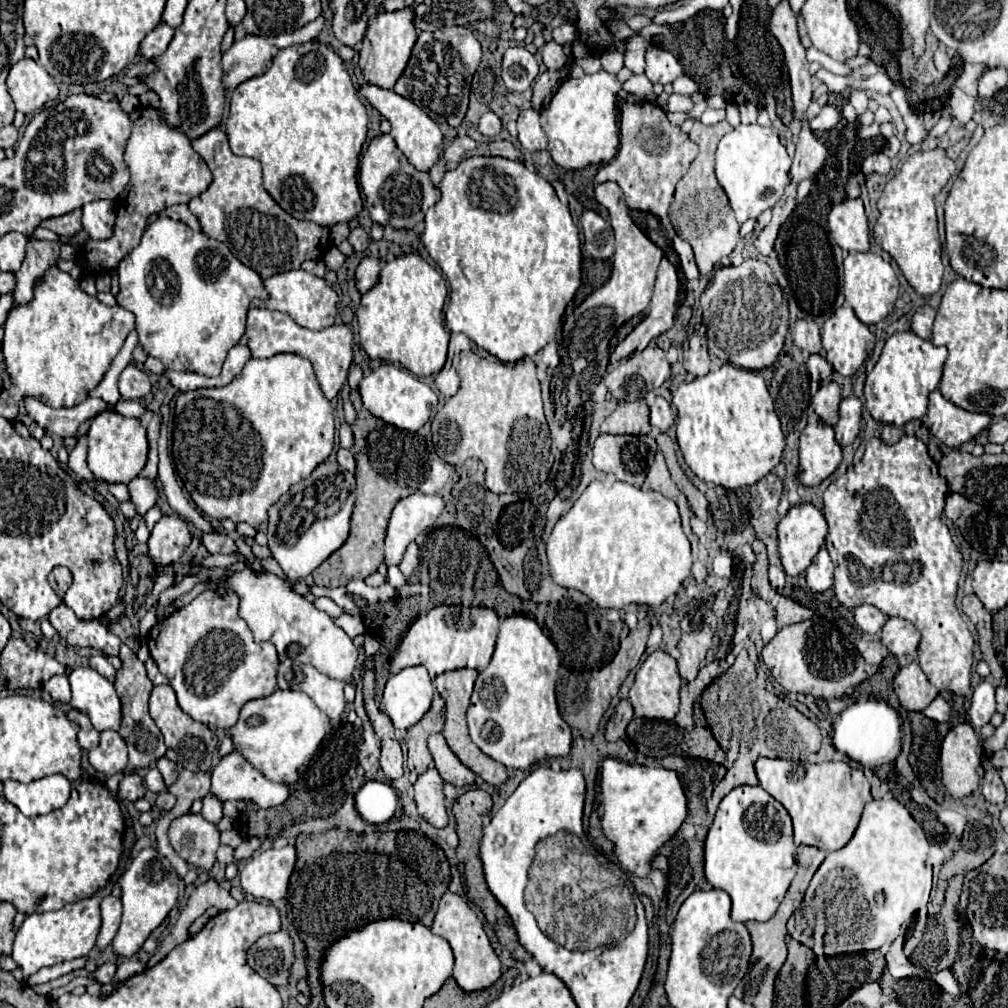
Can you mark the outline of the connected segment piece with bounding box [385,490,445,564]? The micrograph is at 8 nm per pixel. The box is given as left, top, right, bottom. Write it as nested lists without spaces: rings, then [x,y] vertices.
[[[413,492],[397,502],[393,508],[387,538],[385,538],[385,562],[399,564],[403,548],[415,540],[417,534],[429,530],[439,514],[445,510],[445,500],[439,494]]]

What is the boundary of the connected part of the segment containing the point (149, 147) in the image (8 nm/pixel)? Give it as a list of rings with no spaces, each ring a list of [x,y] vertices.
[[[137,106],[131,114],[133,132],[127,140],[125,148],[125,162],[131,172],[131,180],[117,202],[117,222],[113,226],[113,236],[107,240],[93,240],[89,238],[79,254],[81,268],[91,272],[109,272],[115,270],[119,260],[127,256],[141,238],[141,220],[147,220],[151,214],[159,214],[169,206],[187,204],[195,196],[203,194],[213,174],[201,156],[191,148],[191,142],[181,132],[171,132],[163,120],[159,120],[159,110]]]

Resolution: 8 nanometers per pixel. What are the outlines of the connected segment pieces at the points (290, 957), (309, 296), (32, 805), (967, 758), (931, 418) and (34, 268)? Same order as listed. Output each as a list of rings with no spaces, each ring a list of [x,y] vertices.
[[[285,930],[267,934],[249,948],[251,968],[277,988],[289,982],[293,962],[295,962],[293,938]]]
[[[289,270],[289,272],[281,272],[267,278],[265,288],[269,292],[269,300],[265,302],[265,308],[285,312],[299,326],[309,328],[309,330],[323,330],[327,326],[333,326],[339,298],[337,298],[337,292],[331,286],[327,286],[323,278],[305,270]]]
[[[63,774],[45,776],[29,784],[7,780],[3,782],[3,786],[5,798],[15,804],[25,816],[49,814],[65,806],[71,792],[71,784]]]
[[[955,724],[941,744],[941,780],[953,798],[963,798],[977,790],[981,758],[983,746],[971,724]]]
[[[939,390],[931,392],[927,414],[921,420],[929,432],[949,448],[959,448],[961,444],[973,440],[991,422],[987,414],[973,414],[951,404]]]
[[[29,238],[25,260],[15,272],[17,286],[15,286],[15,304],[25,304],[33,298],[33,284],[43,272],[55,264],[59,258],[59,242],[47,242],[39,238]]]

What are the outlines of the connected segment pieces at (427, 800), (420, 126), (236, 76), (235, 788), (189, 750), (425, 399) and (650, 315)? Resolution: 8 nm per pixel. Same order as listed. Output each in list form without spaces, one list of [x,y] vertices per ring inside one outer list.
[[[435,766],[427,768],[417,782],[415,788],[415,804],[419,810],[419,816],[429,822],[435,828],[443,828],[447,824],[447,810],[445,810],[445,798],[443,798],[443,780]]]
[[[367,84],[361,88],[361,92],[369,100],[369,104],[373,108],[377,108],[381,112],[381,116],[391,122],[389,134],[393,136],[397,148],[407,156],[407,160],[417,170],[429,170],[439,160],[439,154],[443,152],[443,134],[441,134],[439,126],[419,106],[415,106],[411,100],[395,94],[393,90],[385,90],[385,88]]]
[[[321,14],[311,24],[303,26],[295,32],[283,34],[283,36],[245,36],[241,40],[235,40],[233,46],[223,54],[223,84],[225,84],[225,88],[235,88],[235,86],[239,86],[241,82],[245,82],[253,76],[261,76],[271,66],[271,60],[277,54],[277,50],[289,48],[289,46],[295,46],[295,44],[303,44],[303,42],[311,42],[319,36],[319,32],[323,28],[325,28],[325,16]]]
[[[233,750],[231,754],[223,756],[221,762],[213,768],[211,792],[219,800],[223,800],[223,802],[225,800],[251,800],[259,808],[271,808],[271,806],[279,806],[279,804],[283,804],[287,800],[289,786],[285,782],[273,782],[273,780],[269,780],[261,770],[257,770],[255,766],[251,766],[237,750]]]
[[[169,684],[153,688],[151,700],[149,700],[149,712],[151,712],[151,718],[155,720],[157,728],[161,730],[167,748],[173,748],[177,752],[179,764],[183,768],[187,768],[191,772],[211,772],[211,768],[213,768],[211,758],[213,758],[213,752],[217,748],[217,738],[205,724],[195,722],[191,716],[187,716],[179,708],[179,704],[175,700],[175,692]]]
[[[381,364],[375,370],[371,370],[359,384],[359,392],[363,398],[365,408],[381,418],[387,424],[393,424],[403,430],[417,432],[429,418],[431,410],[437,406],[437,394],[417,376],[413,376],[407,368],[395,366],[395,364]]]
[[[663,258],[657,272],[657,282],[653,290],[653,298],[649,302],[649,310],[643,322],[614,349],[610,354],[610,364],[617,366],[621,358],[631,356],[647,348],[647,344],[667,332],[674,325],[674,317],[678,309],[679,278],[676,267]]]

